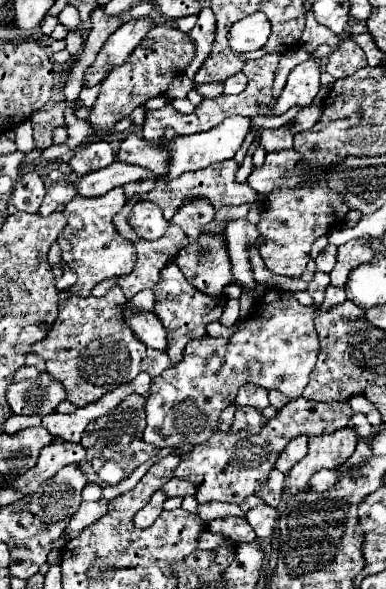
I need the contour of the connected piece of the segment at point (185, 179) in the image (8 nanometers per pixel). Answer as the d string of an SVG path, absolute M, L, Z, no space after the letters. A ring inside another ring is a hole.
M230 159L230 161L226 161L226 163L214 163L214 165L206 167L206 169L190 171L190 173L178 177L178 179L174 179L174 183L166 183L164 173L158 173L158 175L156 175L156 177L158 177L156 189L158 189L158 191L174 191L176 199L150 199L150 201L158 203L158 205L162 207L164 217L166 217L168 221L174 217L174 213L178 211L178 207L182 207L182 203L184 203L186 199L206 199L206 201L210 201L210 205L214 205L216 211L218 211L220 207L224 207L224 205L244 205L244 203L254 205L254 203L258 201L258 193L256 193L252 187L248 187L248 183L238 185L238 183L234 181L236 171L238 171L238 163L236 163L234 159Z

